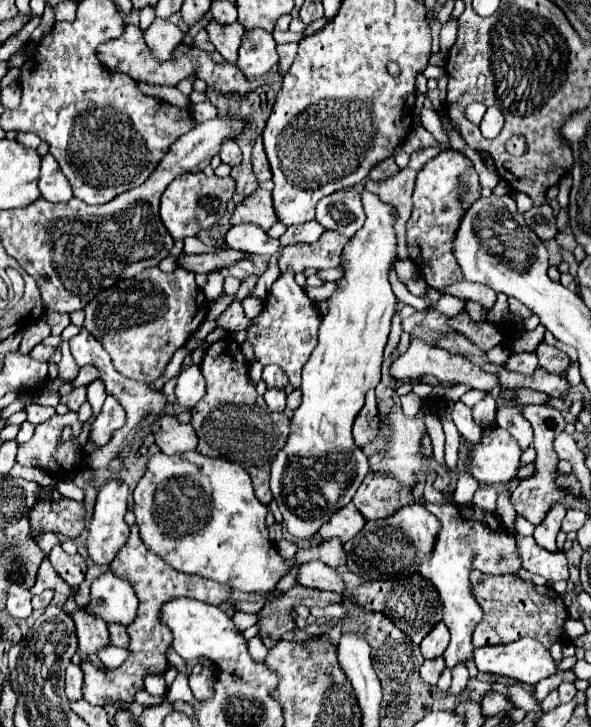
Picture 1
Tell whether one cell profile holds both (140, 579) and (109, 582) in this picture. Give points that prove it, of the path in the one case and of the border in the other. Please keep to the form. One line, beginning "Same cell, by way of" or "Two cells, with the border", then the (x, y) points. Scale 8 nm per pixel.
Two cells, with the border (110, 570), (131, 582), (139, 600), (137, 616), (129, 626), (126, 626)

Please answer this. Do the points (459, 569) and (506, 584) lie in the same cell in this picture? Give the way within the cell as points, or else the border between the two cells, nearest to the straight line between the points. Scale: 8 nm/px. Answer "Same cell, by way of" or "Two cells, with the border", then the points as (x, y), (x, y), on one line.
Two cells, with the border (474, 648), (472, 636), (476, 626), (481, 622), (482, 609), (473, 597), (469, 575), (474, 570), (479, 570), (493, 576), (516, 574)

